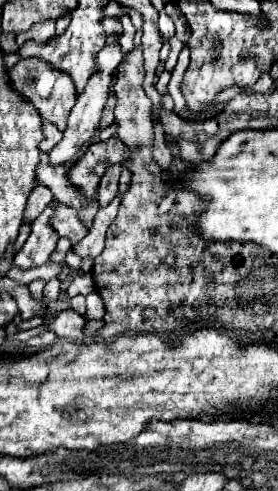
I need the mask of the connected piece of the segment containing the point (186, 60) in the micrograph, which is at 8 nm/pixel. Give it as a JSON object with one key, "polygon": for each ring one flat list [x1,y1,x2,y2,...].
{"polygon":[[185,46,179,54,178,62,172,72,170,82,168,83,168,92,174,101,173,111,176,114,178,114,186,106,185,98,180,90,180,84,182,83,184,74,190,65,190,60,189,48]]}

